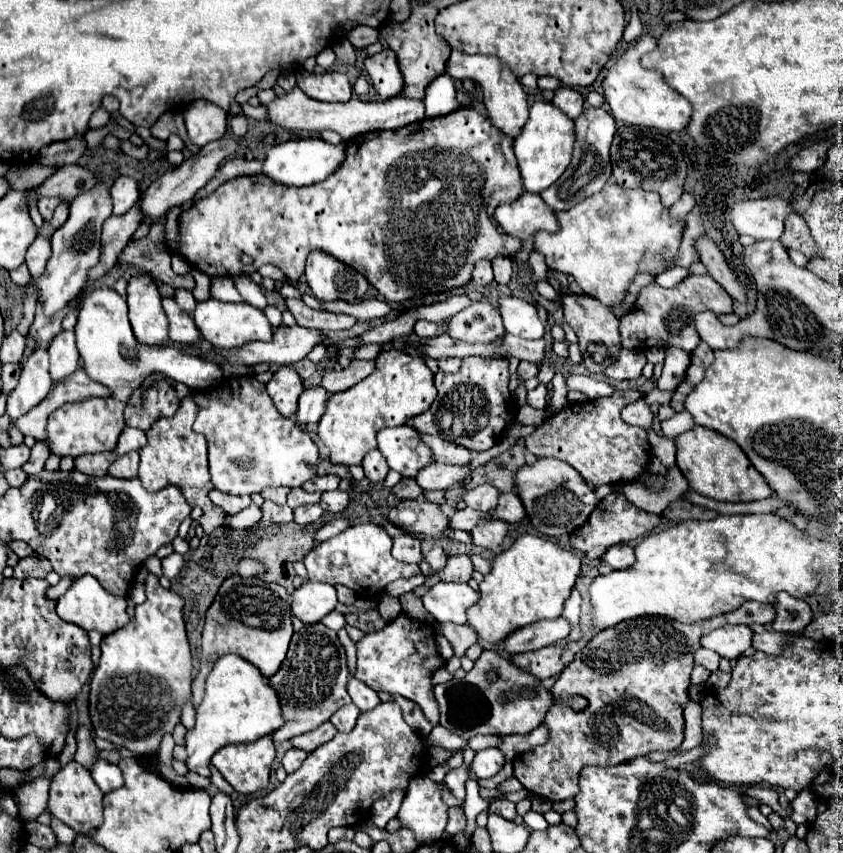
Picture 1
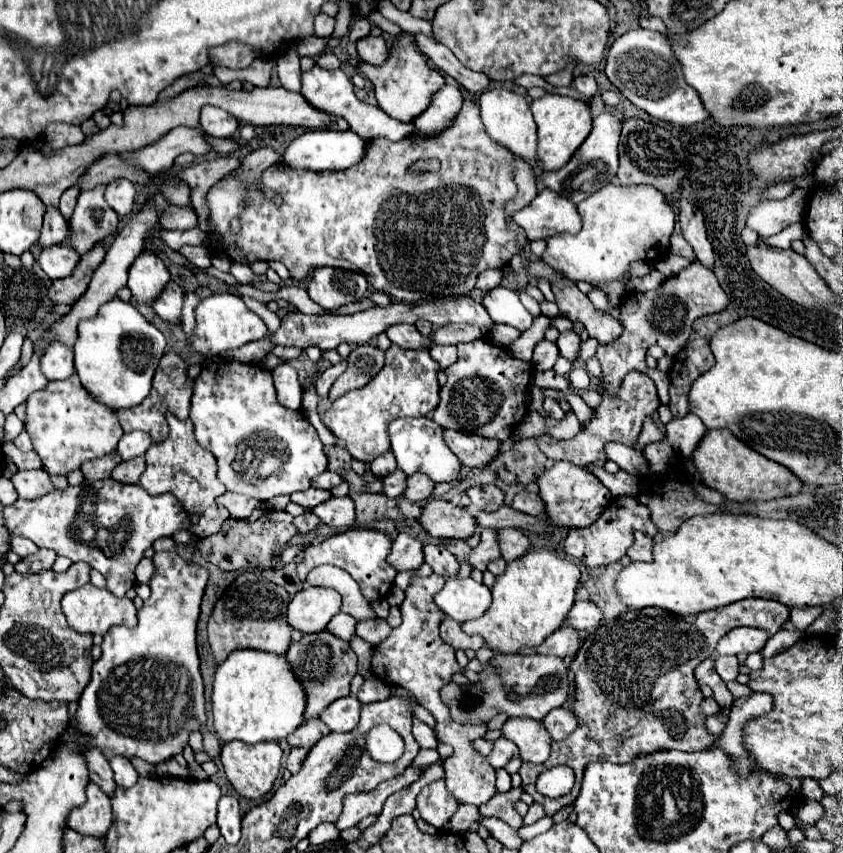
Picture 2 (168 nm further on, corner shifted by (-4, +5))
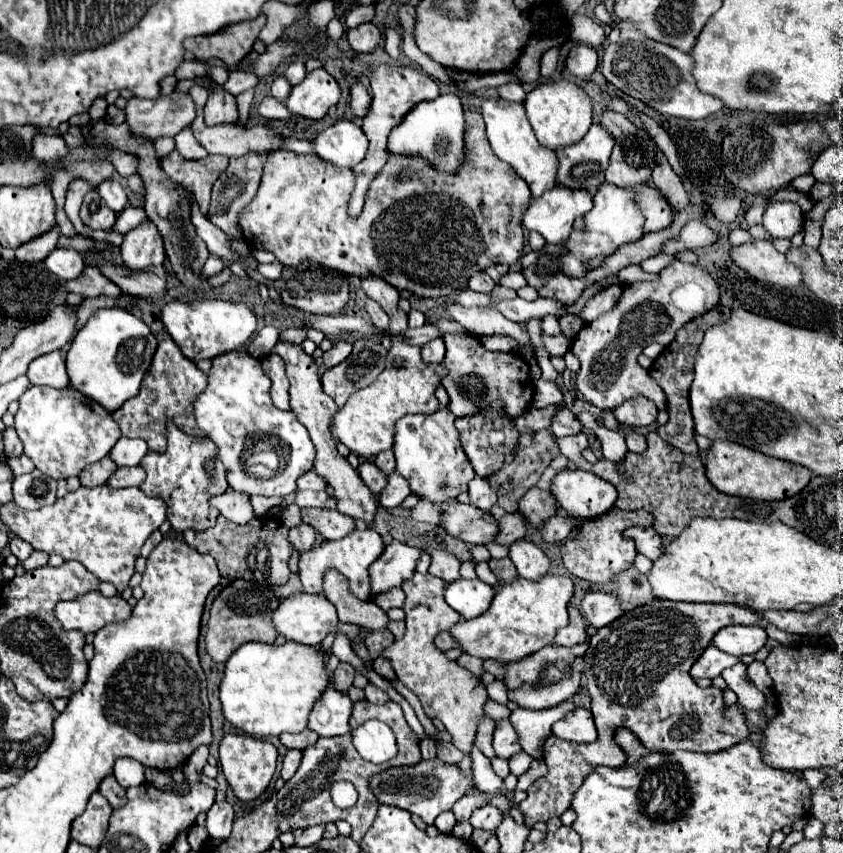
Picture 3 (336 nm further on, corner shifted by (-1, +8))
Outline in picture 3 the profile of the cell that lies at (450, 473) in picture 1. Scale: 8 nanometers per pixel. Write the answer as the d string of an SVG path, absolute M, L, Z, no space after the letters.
M392 473L392 477L388 477L388 485L378 495L378 501L382 507L392 509L392 507L398 507L408 495L410 495L408 481L404 481L398 473Z

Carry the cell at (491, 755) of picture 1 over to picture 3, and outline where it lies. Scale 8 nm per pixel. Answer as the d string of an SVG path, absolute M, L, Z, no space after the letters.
M508 719L496 721L496 729L494 729L494 749L498 757L510 759L514 753L520 753L520 739L516 729L510 725Z

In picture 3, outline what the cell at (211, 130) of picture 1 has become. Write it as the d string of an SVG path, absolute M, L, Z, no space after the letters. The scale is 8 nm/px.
M208 75L194 79L198 85L206 87L210 91L208 101L204 105L204 119L206 125L220 125L220 123L236 123L238 121L238 109L236 109L236 97L228 93L222 85L214 83Z

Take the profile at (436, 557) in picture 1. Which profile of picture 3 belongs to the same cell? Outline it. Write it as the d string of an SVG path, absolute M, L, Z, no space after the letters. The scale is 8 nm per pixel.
M428 549L428 553L432 555L432 563L430 563L430 573L444 579L446 583L452 583L456 579L460 579L460 561L450 555L448 551L436 551L436 549Z

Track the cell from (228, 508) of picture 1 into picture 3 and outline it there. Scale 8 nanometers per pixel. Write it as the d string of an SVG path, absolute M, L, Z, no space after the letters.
M226 491L220 497L214 497L212 505L220 511L220 515L224 515L228 521L238 523L238 525L246 525L254 517L254 511L250 505L250 495L246 495L246 493Z

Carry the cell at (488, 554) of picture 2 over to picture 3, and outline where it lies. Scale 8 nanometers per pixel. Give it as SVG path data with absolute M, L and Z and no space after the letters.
M520 511L516 513L508 513L504 519L500 519L500 533L496 537L496 543L514 543L518 539L522 539L526 533L526 519Z

